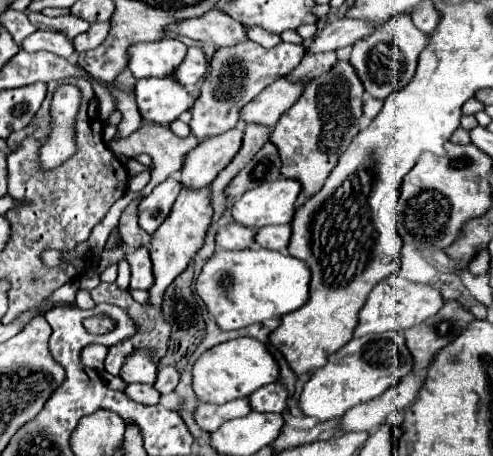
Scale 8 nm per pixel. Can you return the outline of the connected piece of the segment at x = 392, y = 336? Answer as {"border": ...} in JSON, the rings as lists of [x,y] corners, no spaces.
{"border":[[[398,332],[366,334],[352,338],[344,348],[328,358],[328,364],[314,370],[310,380],[304,384],[298,408],[304,416],[314,416],[320,422],[340,418],[348,408],[368,402],[388,388],[392,388],[402,376],[410,374],[414,360],[406,348],[406,340]]]}

